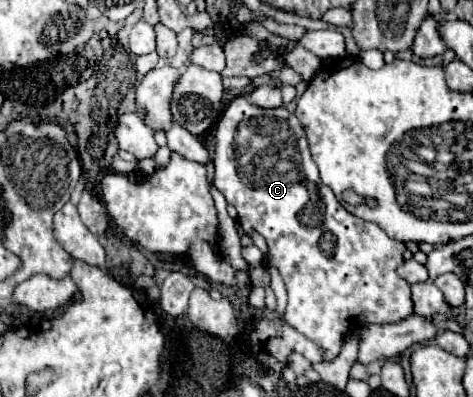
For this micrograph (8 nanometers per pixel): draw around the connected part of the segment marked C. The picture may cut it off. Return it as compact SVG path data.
M235 97L215 131L213 165L213 185L225 195L227 203L235 205L243 231L265 237L269 245L269 263L283 275L289 293L285 321L323 347L325 361L333 361L339 355L343 337L351 325L363 327L367 323L397 323L413 315L411 285L397 275L405 243L391 239L377 223L351 215L337 201L333 191L321 183L317 165L309 153L305 131L293 113L285 107L253 107L247 97Z

